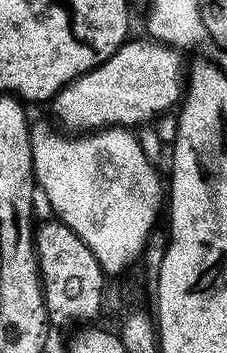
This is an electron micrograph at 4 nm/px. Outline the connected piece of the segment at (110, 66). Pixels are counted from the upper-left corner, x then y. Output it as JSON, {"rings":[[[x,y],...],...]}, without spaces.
{"rings":[[[149,37],[143,39],[130,38],[103,65],[91,69],[71,81],[51,101],[51,108],[57,119],[69,133],[88,133],[100,131],[106,127],[136,128],[136,123],[156,120],[158,117],[172,112],[183,98],[183,88],[187,83],[187,67],[181,64],[182,52],[165,43],[154,42]]]}

